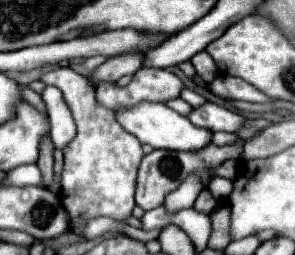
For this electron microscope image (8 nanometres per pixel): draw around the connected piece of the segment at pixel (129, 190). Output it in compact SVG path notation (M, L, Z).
M51 70L43 74L41 80L45 84L57 86L63 92L77 124L75 140L63 150L65 168L61 174L61 202L69 212L71 230L79 234L79 228L95 216L109 216L123 222L127 216L131 216L135 206L135 178L143 158L141 142L125 132L107 108L97 104L95 88L75 70Z

